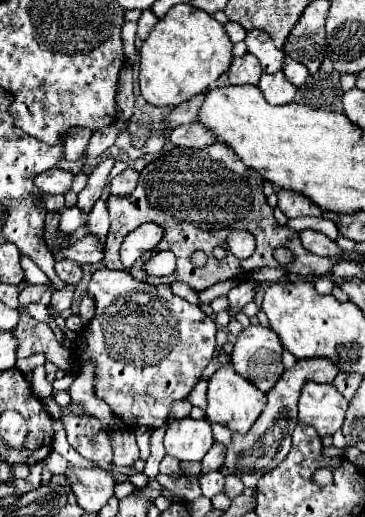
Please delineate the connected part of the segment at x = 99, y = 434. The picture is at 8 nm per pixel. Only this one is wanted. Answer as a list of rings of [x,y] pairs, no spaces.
[[[62,409],[62,423],[68,433],[68,443],[88,461],[96,463],[100,469],[110,473],[115,482],[127,482],[124,474],[112,471],[112,449],[108,441],[108,433],[102,429],[102,423],[94,417],[76,417],[68,409]]]

